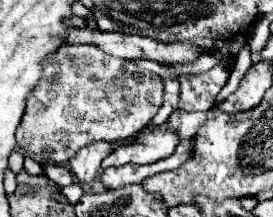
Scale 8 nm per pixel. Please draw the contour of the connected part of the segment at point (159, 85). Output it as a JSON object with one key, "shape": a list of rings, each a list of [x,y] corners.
{"shape":[[[65,44],[45,60],[45,70],[37,90],[29,94],[25,116],[17,128],[17,144],[25,156],[37,162],[69,162],[83,146],[93,142],[125,140],[141,132],[163,104],[163,78],[157,74],[143,74],[133,60],[113,58],[99,46]]]}

